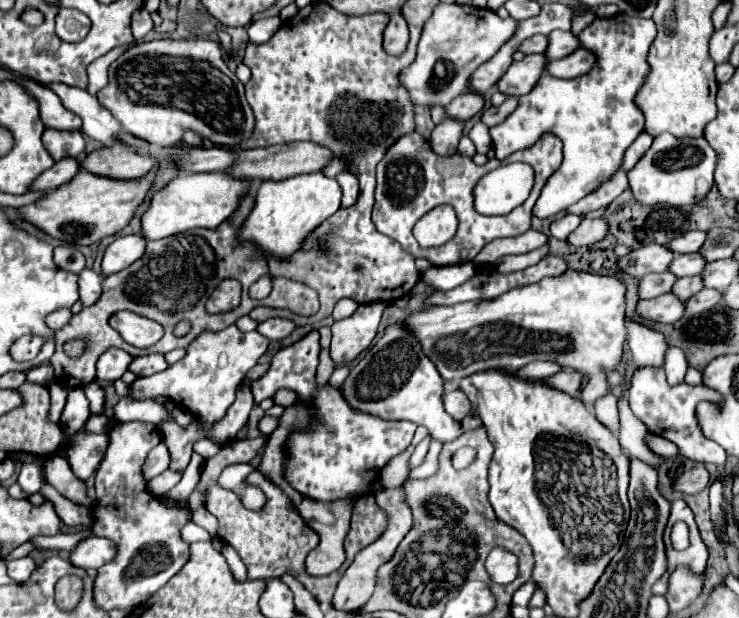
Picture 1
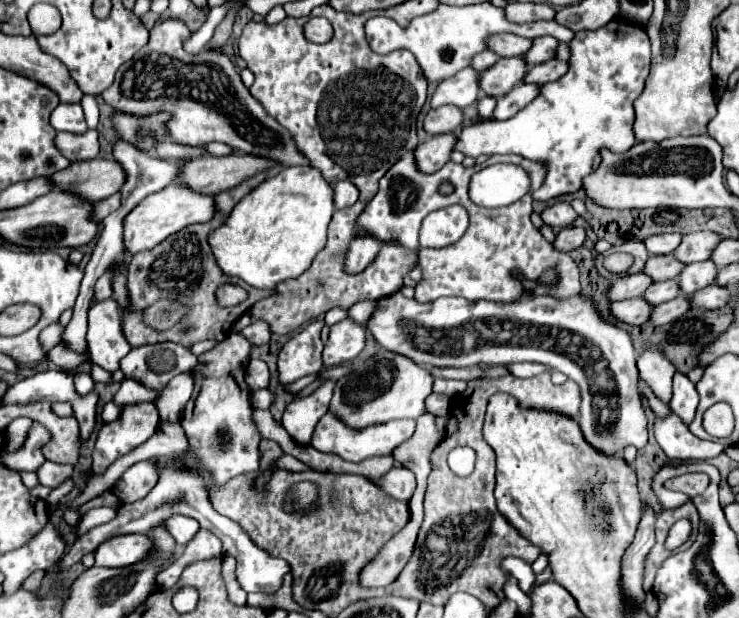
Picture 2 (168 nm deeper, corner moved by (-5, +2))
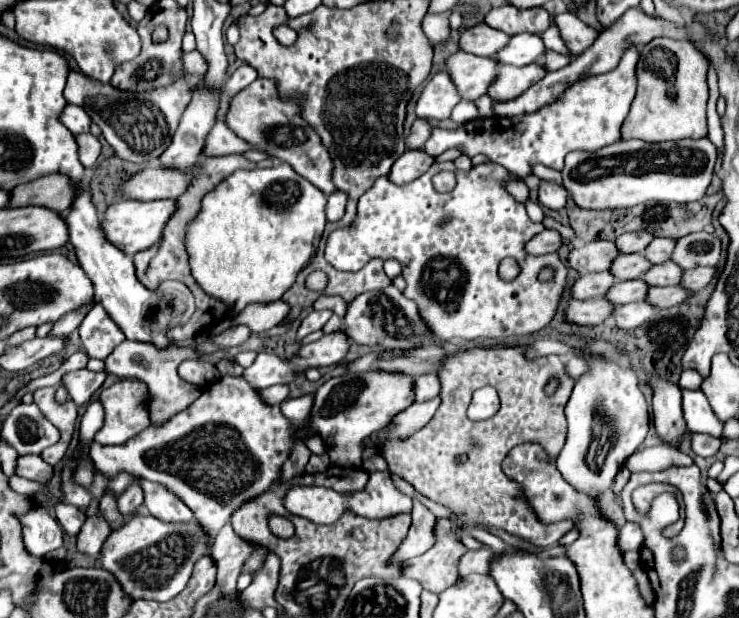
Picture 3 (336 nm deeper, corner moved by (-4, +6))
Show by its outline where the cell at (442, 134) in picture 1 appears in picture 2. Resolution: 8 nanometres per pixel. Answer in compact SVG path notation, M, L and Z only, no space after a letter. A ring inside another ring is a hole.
M441 134L439 138L427 138L423 144L415 148L417 170L423 174L433 174L435 170L443 168L443 164L449 162L453 144L455 144L453 134Z

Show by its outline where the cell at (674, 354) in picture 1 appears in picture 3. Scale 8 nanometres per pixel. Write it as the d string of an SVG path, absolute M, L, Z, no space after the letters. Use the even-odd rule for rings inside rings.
M682 388L682 412L690 432L704 432L722 438L722 422L714 416L706 396L700 390Z

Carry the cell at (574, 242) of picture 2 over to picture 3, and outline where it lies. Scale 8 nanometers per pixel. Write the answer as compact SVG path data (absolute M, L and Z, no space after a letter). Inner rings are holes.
M542 230L526 244L526 250L534 256L542 256L548 252L556 252L560 246L562 246L562 236L558 230Z

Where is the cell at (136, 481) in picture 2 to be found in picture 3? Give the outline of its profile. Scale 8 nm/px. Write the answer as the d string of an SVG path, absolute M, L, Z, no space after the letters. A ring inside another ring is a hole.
M132 482L118 498L118 510L122 512L124 518L130 518L144 502L144 496L142 496L142 488L140 488L140 482Z

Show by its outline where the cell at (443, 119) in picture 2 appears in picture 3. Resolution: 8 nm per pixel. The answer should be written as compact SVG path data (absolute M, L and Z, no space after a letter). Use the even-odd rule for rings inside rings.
M416 118L416 122L412 124L412 134L408 136L408 142L410 142L408 148L412 150L422 148L430 138L430 130L432 130L432 124L426 118Z

